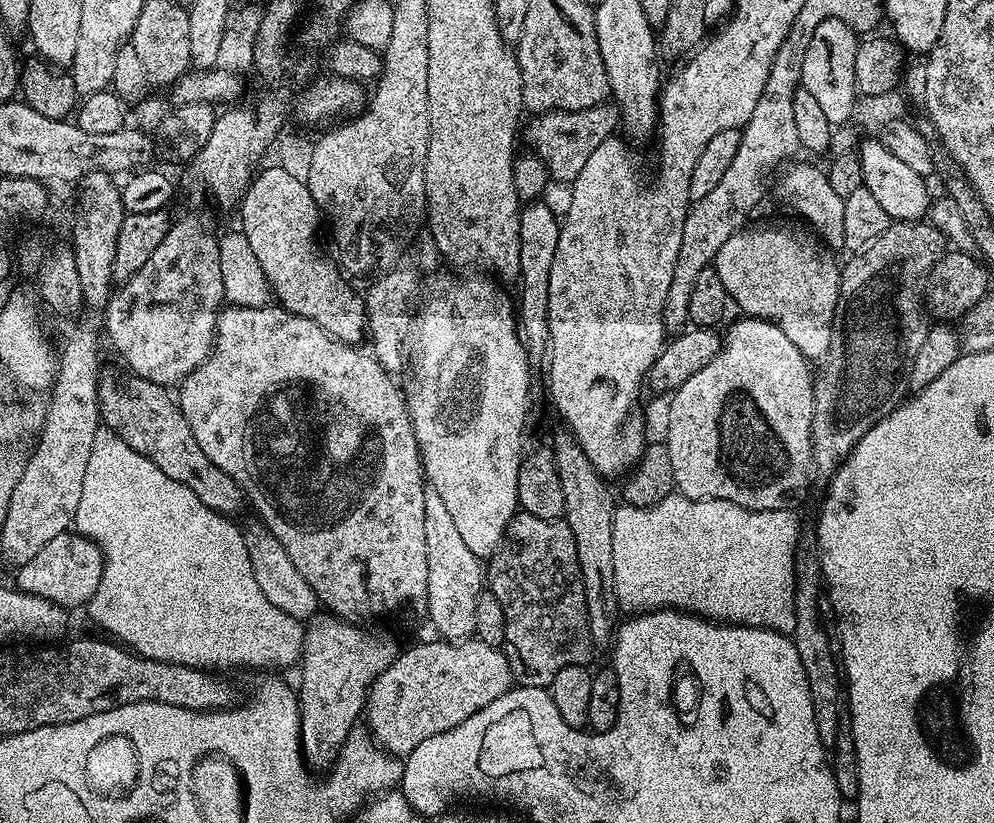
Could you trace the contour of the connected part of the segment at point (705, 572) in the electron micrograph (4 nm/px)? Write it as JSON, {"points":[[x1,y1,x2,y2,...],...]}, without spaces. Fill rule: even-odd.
{"points":[[673,494,667,496,653,508,617,507,614,514,614,576,615,590,622,604,636,607,636,610,653,611,658,608,672,607,701,615,712,620,725,620,727,623,746,624,752,627,773,628,790,634,796,625,796,547,799,544,800,525,791,509,766,511,736,504,732,500,707,498,708,500,691,500,688,496]]}

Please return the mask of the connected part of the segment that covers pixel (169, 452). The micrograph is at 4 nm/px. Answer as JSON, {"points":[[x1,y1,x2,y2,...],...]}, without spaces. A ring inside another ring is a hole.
{"points":[[129,375,129,380,101,379,98,385,100,401,100,419,113,432,119,434,122,442,130,446,147,460,152,460,162,474,182,482,208,508,215,508,225,514,233,514,240,508,242,489,232,477,227,476,198,446,198,438,194,438,194,430,190,430,190,422,182,414,179,403,174,399,167,387,141,376]]}

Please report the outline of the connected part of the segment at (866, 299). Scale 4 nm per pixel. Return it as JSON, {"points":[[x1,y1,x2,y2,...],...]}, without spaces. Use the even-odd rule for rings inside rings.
{"points":[[901,220,899,222,889,223,888,229,882,235,876,237,863,250,857,251,852,261,843,265,840,273,840,300,836,303,836,318,830,337,830,355,823,361,824,377,817,379,812,386,814,394,814,418,812,419,812,463,815,471,824,475,824,478,830,478,840,469,840,464,852,452,856,445,874,425,882,418,886,418,896,408,904,403,909,395,910,374,914,367,914,358,921,349,922,342,925,341,930,327,930,316,926,311,925,288,928,275,932,273,932,267,938,263,946,251,946,237,935,224,925,222,924,220]]}

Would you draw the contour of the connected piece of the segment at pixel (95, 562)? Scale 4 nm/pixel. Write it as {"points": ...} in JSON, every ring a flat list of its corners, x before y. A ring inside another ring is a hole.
{"points":[[69,530,58,534,58,538,50,538,34,558,30,558,25,564,19,565,15,587,21,592,38,592,59,604,65,610,71,610,79,606,87,605,94,590,98,588,98,582,104,569,104,552,97,544,75,530]]}

